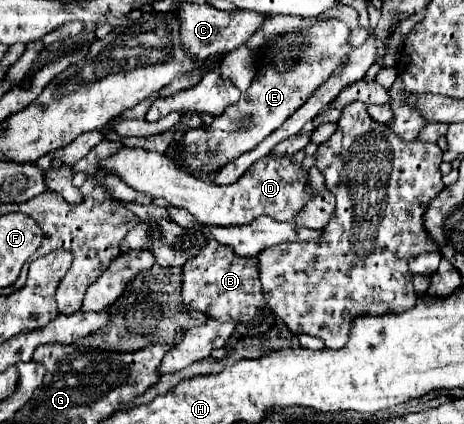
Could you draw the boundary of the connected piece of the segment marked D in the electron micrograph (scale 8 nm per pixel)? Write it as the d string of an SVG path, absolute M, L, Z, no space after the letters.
M122 148L118 154L104 160L102 168L104 172L114 168L114 172L118 172L118 176L134 190L154 198L164 198L172 206L188 210L198 222L208 226L250 224L258 216L270 216L278 222L294 224L300 210L304 210L308 200L314 196L314 190L308 184L308 174L302 170L302 164L292 160L292 156L268 154L266 158L260 158L256 164L252 164L246 174L230 186L216 186L214 182L186 174L164 154L138 148Z

